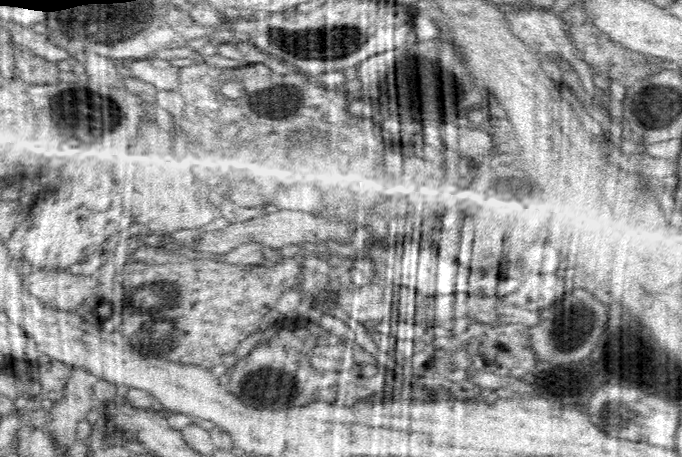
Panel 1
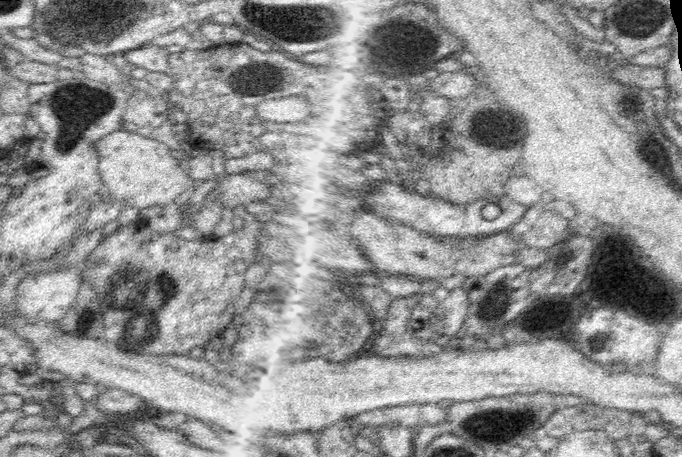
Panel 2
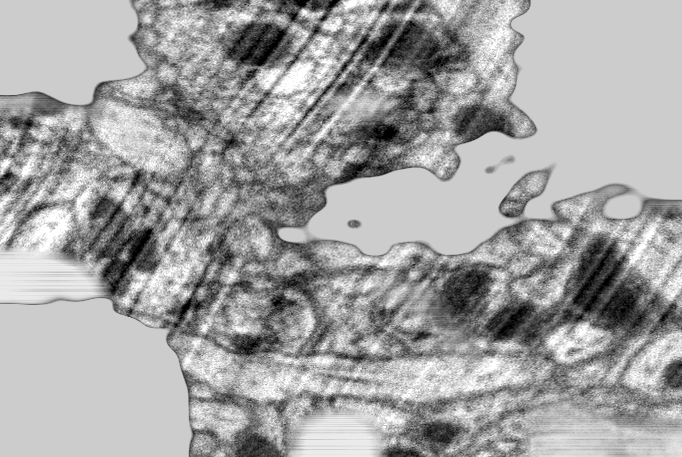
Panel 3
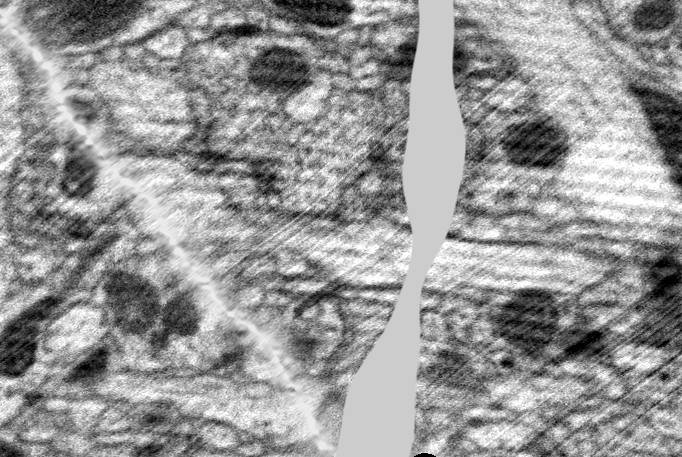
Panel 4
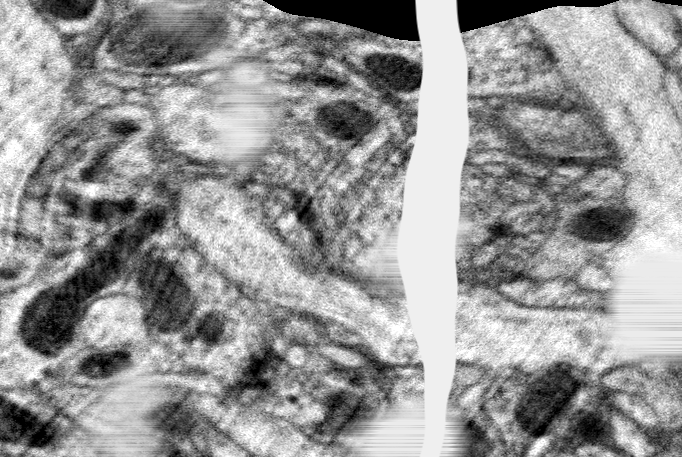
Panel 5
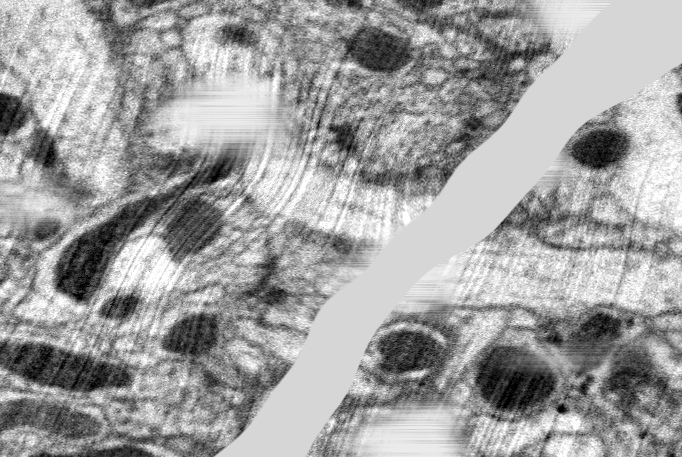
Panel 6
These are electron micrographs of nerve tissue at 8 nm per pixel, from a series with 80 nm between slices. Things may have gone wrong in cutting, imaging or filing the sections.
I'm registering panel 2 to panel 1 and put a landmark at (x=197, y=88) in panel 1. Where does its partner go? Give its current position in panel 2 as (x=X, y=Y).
(x=181, y=70)

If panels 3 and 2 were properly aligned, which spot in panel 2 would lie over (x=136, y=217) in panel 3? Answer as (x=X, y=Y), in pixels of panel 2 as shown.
(x=152, y=260)

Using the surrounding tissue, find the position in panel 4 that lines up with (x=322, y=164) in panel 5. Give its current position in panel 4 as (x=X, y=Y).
(x=276, y=126)

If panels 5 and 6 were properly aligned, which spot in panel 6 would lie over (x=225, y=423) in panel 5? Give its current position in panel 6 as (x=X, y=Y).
(x=232, y=331)

